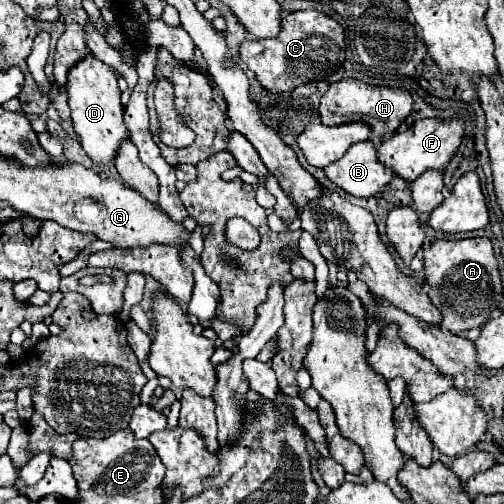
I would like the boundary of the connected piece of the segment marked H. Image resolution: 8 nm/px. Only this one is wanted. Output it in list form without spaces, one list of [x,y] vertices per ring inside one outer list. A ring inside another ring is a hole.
[[[346,78],[330,84],[330,88],[320,98],[320,120],[326,126],[338,126],[354,120],[364,120],[372,126],[374,136],[390,136],[412,112],[412,94],[406,88],[390,86],[372,86],[354,78]]]

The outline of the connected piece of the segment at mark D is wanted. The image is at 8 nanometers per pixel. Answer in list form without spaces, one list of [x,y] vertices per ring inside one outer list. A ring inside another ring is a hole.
[[[86,56],[78,62],[66,82],[68,106],[72,110],[72,128],[82,138],[82,148],[96,166],[114,166],[118,146],[130,138],[130,132],[124,124],[124,106],[120,102],[120,88],[114,76],[114,70],[100,62],[96,56]]]

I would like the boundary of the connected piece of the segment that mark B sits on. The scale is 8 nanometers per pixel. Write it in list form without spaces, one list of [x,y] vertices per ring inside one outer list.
[[[370,140],[356,142],[334,164],[324,168],[328,178],[352,196],[380,196],[384,186],[392,182],[394,172],[378,162],[376,146]]]

